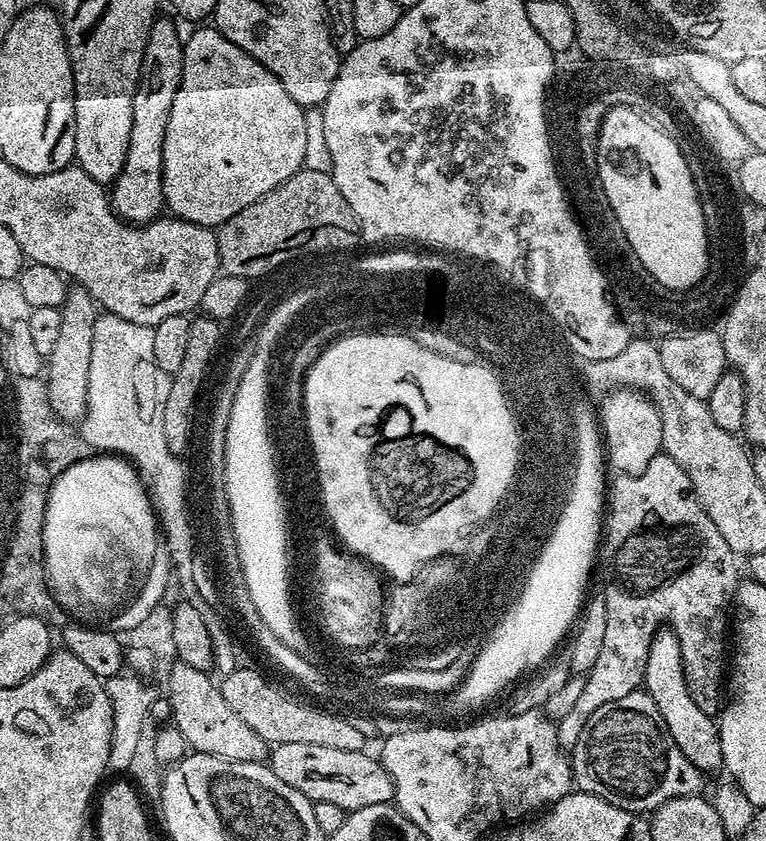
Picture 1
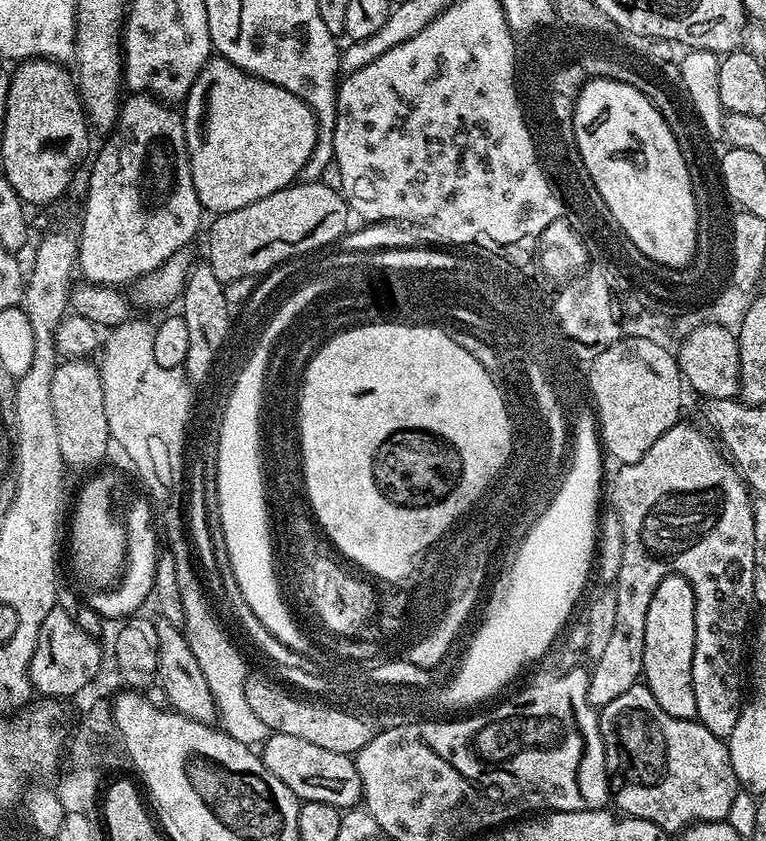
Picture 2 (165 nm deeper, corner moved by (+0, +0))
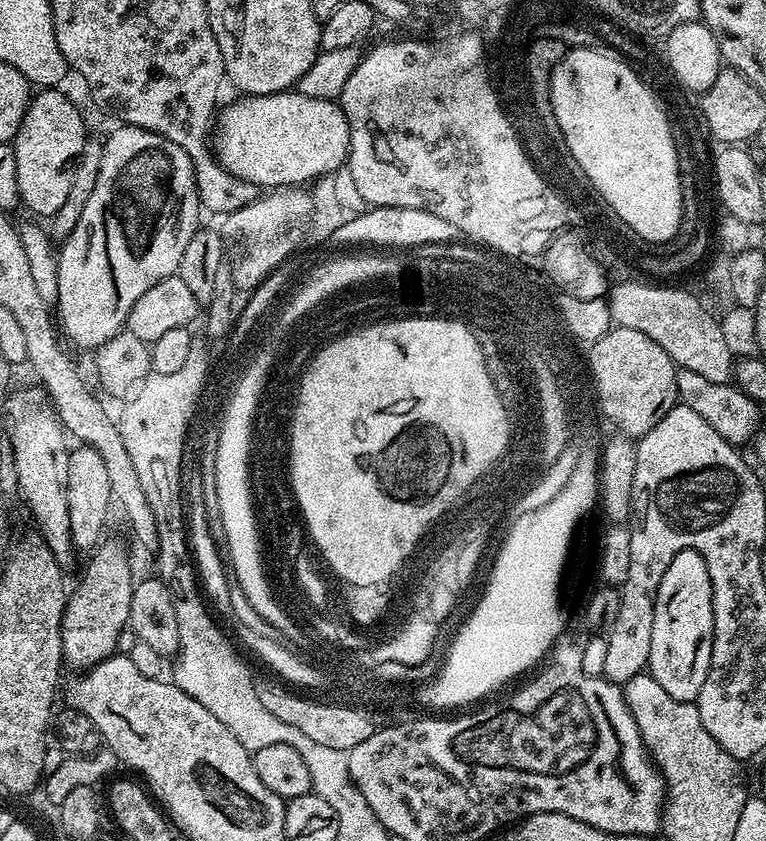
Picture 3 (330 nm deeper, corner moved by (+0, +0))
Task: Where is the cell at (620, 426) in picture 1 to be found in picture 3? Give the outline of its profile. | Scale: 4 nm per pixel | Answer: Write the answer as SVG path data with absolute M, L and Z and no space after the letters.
M619 326L609 328L606 335L597 339L595 347L589 372L599 381L602 405L612 416L608 424L622 436L645 436L678 403L676 363L662 346L658 346L658 342L650 342L646 334Z

